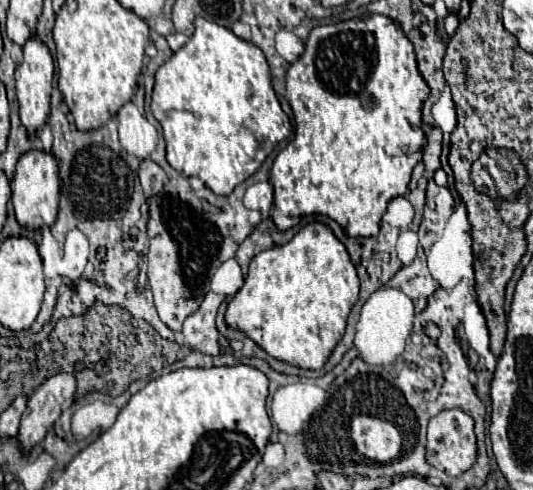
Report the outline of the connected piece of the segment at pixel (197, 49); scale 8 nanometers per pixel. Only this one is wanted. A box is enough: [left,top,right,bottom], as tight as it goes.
[152,16,292,196]

